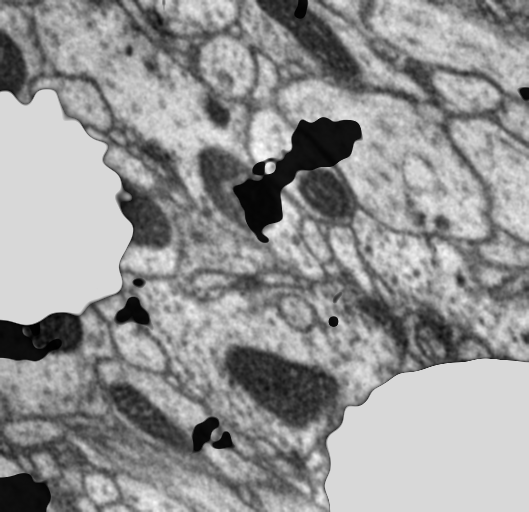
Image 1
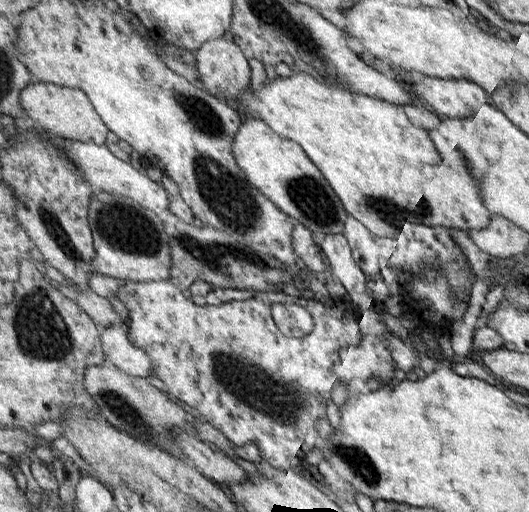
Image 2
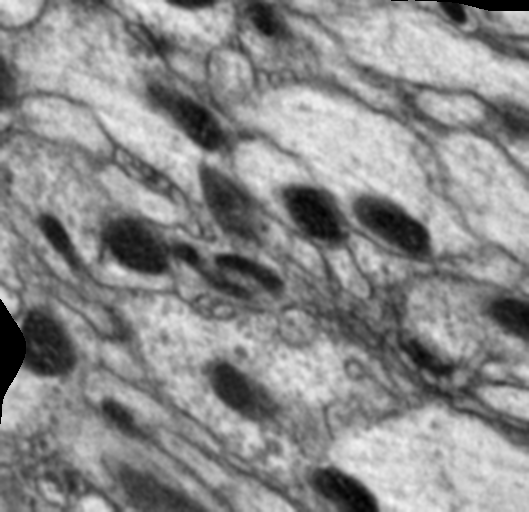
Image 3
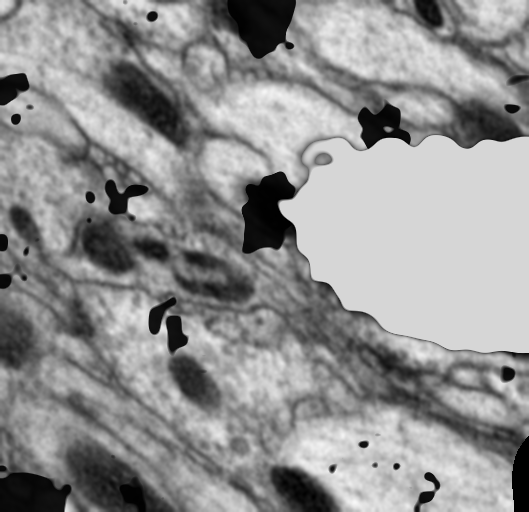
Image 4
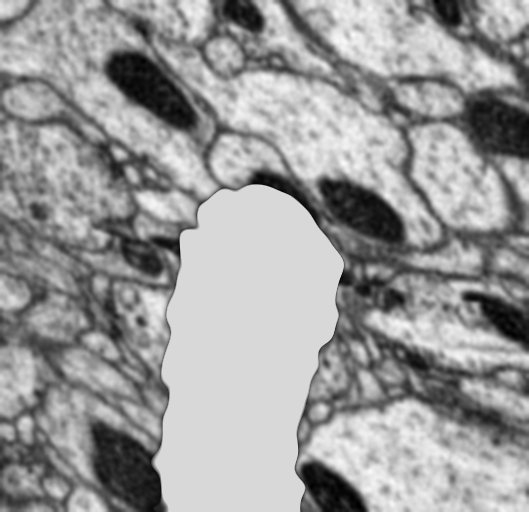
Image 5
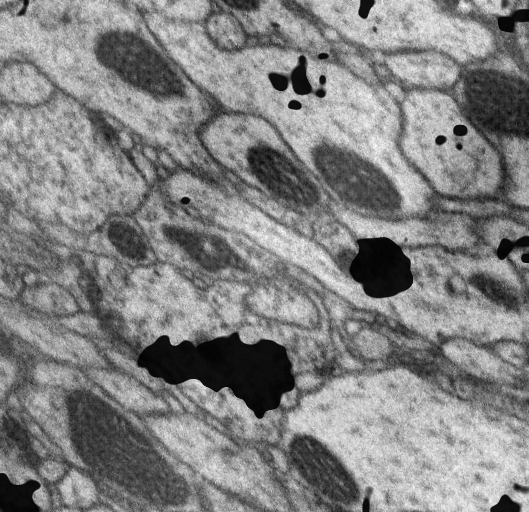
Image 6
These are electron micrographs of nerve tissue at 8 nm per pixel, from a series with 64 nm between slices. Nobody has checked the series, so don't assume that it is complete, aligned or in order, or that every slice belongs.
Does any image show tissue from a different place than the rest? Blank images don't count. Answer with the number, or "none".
none

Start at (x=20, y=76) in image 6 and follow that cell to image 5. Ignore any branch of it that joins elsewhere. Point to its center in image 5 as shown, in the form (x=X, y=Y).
(x=36, y=102)

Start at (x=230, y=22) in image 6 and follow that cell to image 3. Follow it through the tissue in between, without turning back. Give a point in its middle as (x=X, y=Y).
(x=232, y=74)

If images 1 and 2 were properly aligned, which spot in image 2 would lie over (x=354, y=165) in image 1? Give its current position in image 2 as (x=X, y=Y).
(x=350, y=174)

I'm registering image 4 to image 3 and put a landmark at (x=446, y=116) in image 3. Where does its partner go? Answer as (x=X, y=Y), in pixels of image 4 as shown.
(x=420, y=120)

